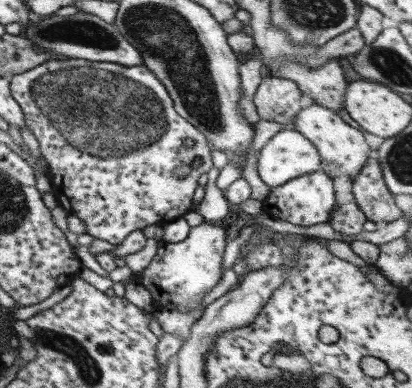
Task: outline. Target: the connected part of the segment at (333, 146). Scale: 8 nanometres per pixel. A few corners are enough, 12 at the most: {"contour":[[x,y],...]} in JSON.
{"contour":[[315,103],[294,129],[314,144],[320,171],[353,179],[373,156],[362,132]]}

